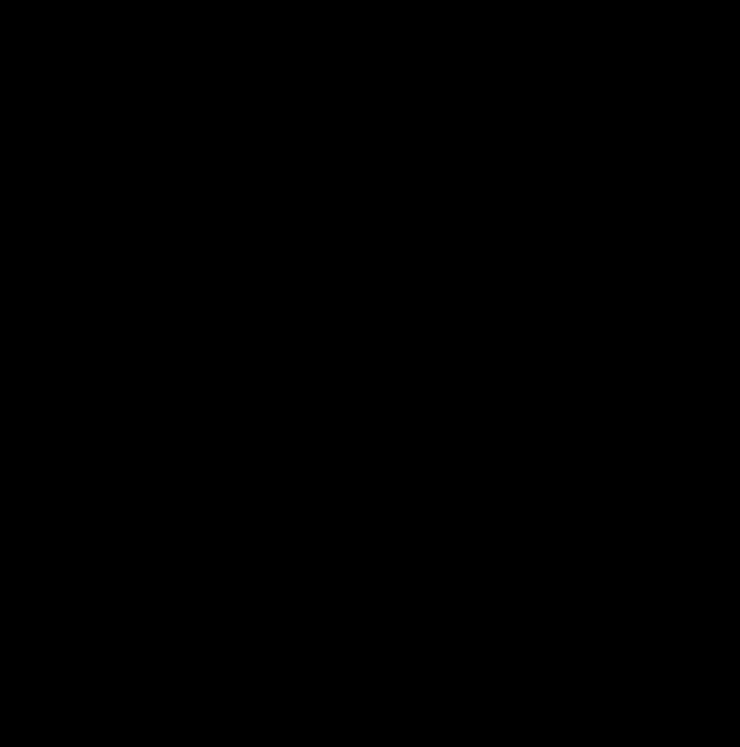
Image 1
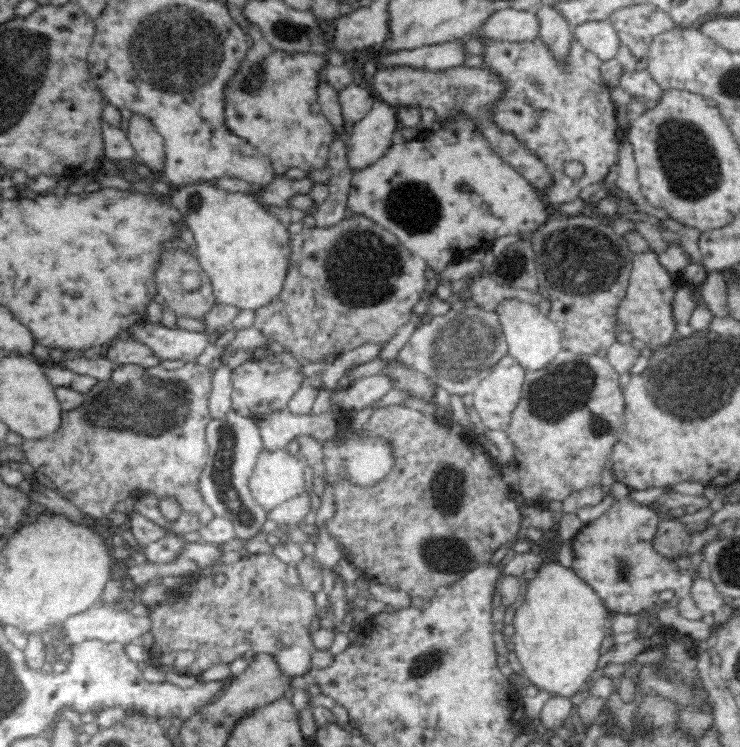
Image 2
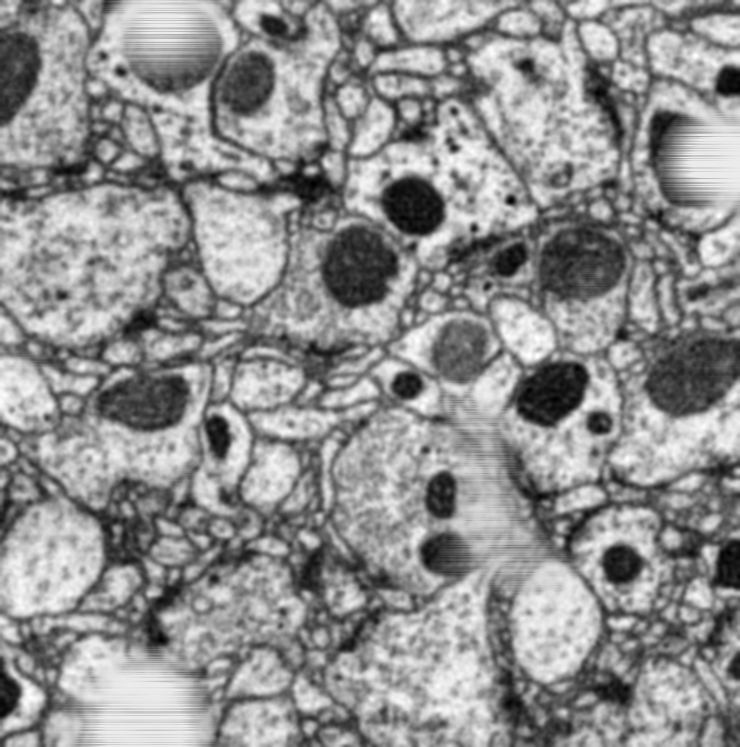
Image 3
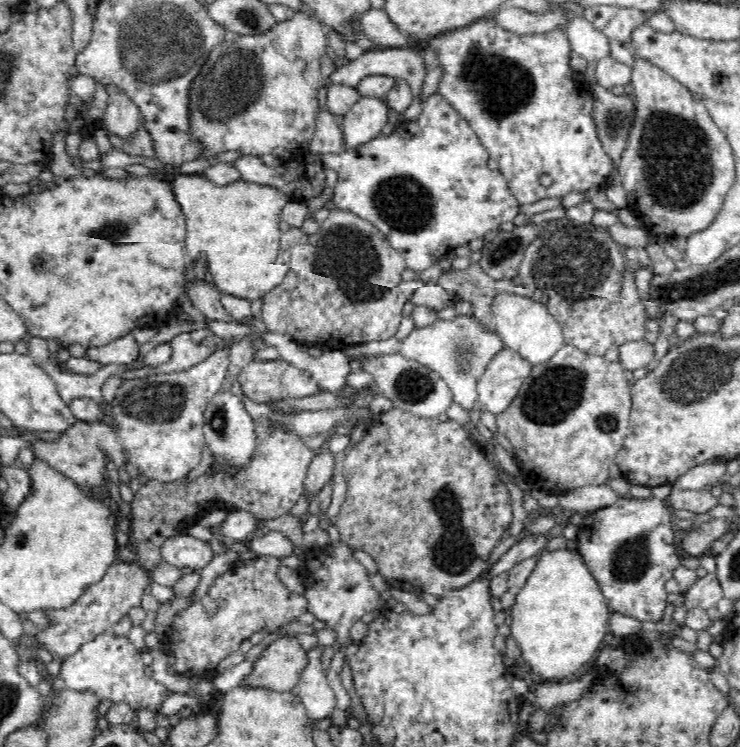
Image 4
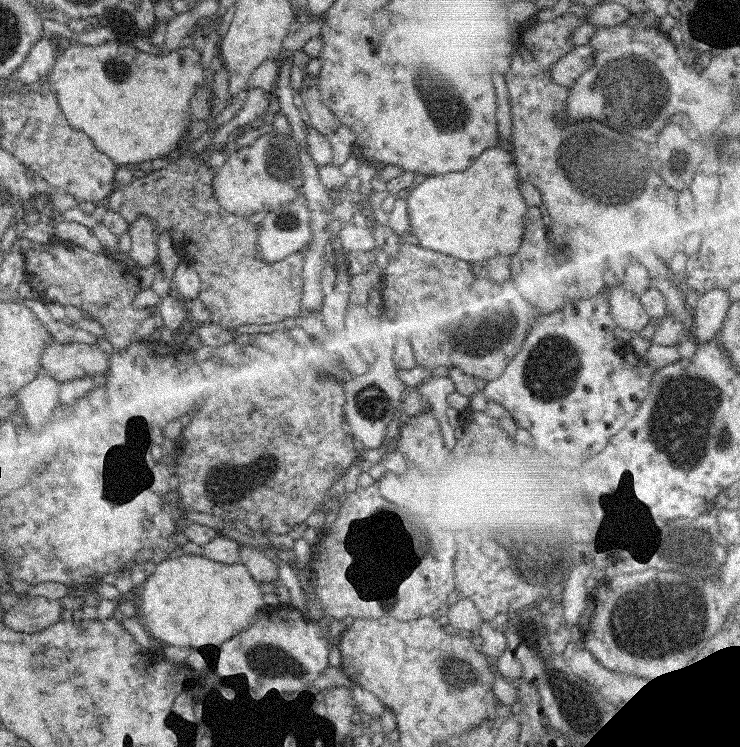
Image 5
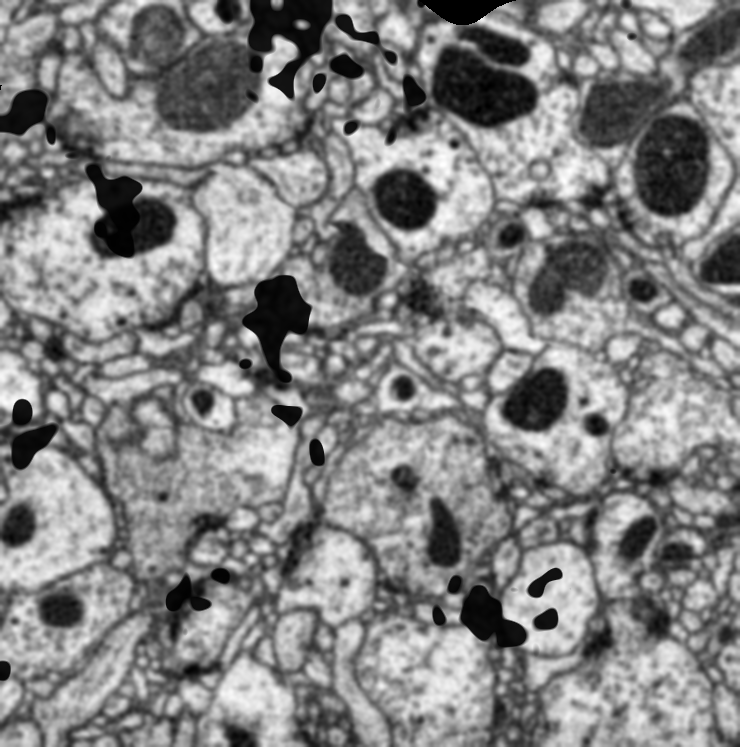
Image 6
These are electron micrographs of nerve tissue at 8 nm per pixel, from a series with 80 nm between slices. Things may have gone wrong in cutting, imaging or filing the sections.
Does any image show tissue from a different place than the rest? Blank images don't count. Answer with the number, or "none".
none

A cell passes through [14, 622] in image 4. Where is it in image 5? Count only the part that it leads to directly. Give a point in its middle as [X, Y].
[39, 60]

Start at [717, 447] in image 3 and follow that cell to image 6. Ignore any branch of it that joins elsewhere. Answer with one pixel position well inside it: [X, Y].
[680, 409]

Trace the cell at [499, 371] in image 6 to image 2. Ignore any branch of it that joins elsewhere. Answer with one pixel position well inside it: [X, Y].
[496, 400]

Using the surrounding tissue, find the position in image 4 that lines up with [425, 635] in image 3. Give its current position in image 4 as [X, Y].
[435, 636]

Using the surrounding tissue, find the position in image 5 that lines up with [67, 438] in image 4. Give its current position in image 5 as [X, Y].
[221, 90]

